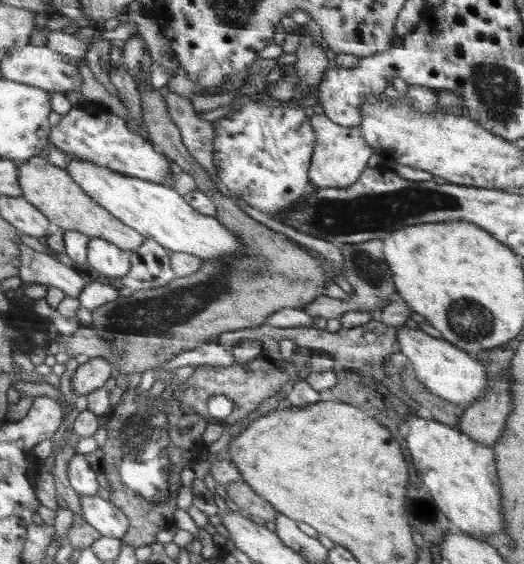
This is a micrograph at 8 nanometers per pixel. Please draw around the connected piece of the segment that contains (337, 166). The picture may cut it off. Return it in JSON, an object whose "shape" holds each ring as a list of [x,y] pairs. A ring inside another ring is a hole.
{"shape":[[[313,114],[310,123],[314,130],[316,141],[314,153],[310,162],[310,181],[317,188],[350,188],[362,175],[372,155],[372,148],[365,140],[362,130],[357,126],[342,126],[324,114]]]}

